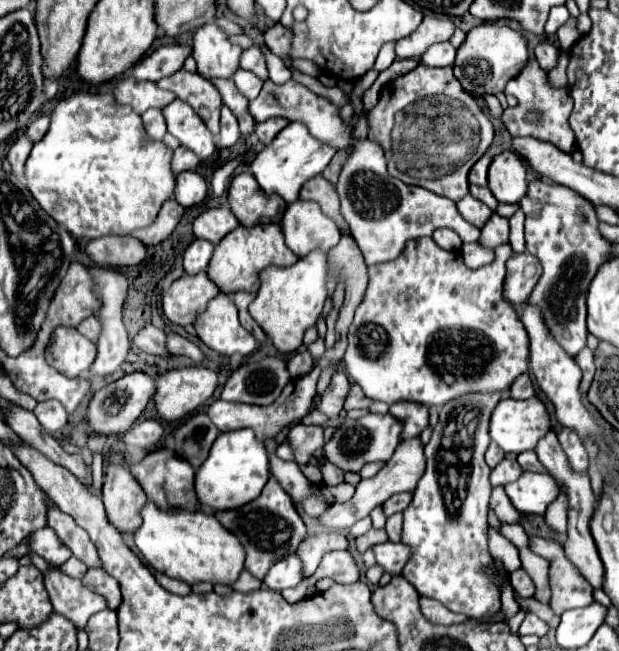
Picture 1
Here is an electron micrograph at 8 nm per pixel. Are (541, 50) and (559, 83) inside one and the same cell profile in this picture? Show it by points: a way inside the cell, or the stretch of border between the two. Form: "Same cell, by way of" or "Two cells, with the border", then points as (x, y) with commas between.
Two cells, with the border (548, 74), (552, 70), (554, 70), (554, 68), (559, 64), (560, 50)

